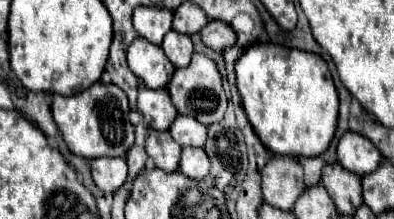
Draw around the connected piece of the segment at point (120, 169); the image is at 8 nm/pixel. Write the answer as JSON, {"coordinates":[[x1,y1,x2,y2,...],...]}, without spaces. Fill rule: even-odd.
{"coordinates":[[109,157,109,159,93,159,91,161,91,175,95,185,105,193,115,193,127,177,127,163,123,157]]}

